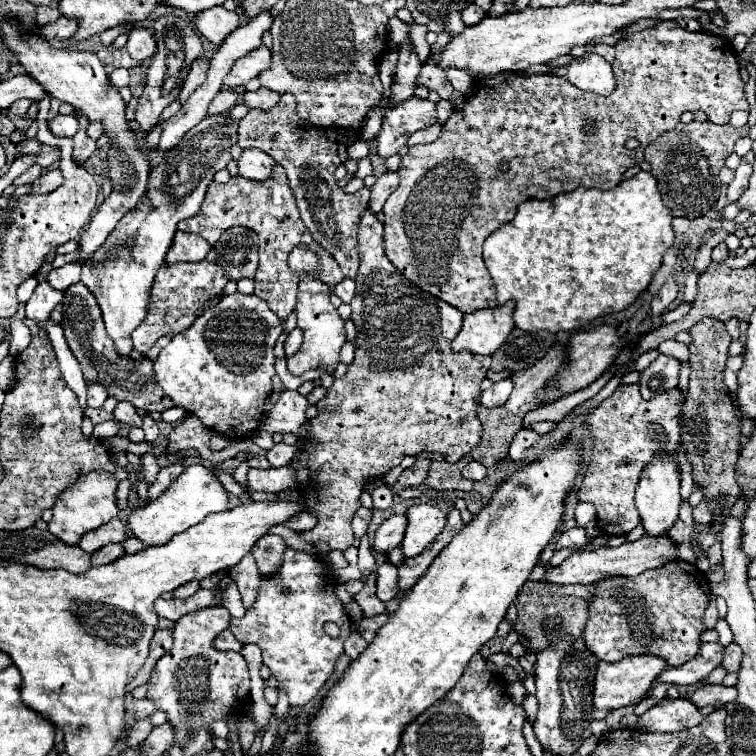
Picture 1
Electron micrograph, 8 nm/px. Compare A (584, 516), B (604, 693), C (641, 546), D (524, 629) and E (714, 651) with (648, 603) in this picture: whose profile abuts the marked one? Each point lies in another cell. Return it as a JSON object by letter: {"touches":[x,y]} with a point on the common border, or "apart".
{"A":"apart","B":{"touches":[636,654]},"C":{"touches":[638,574]},"D":{"touches":[586,609]},"E":{"touches":[688,660]}}

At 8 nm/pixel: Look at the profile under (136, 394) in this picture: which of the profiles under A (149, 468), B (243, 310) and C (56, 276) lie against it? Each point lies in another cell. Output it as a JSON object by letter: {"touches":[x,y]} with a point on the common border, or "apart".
{"A":"apart","B":{"touches":[160,385]},"C":{"touches":[71,285]}}

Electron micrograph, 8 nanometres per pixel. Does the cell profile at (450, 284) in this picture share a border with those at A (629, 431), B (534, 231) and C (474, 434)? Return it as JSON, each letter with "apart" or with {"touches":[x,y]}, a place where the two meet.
{"A":"apart","B":{"touches":[514,216]},"C":{"touches":[410,280]}}

